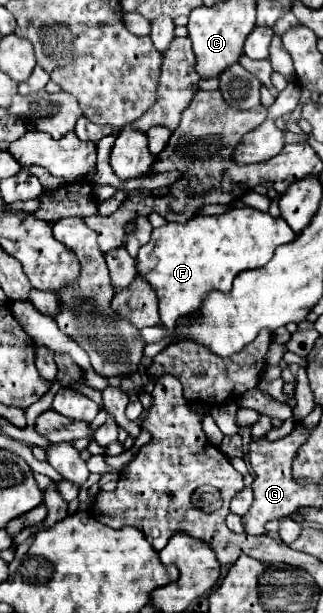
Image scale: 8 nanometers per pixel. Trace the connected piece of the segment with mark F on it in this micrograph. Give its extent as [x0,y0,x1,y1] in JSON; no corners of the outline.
[136,207,296,329]

